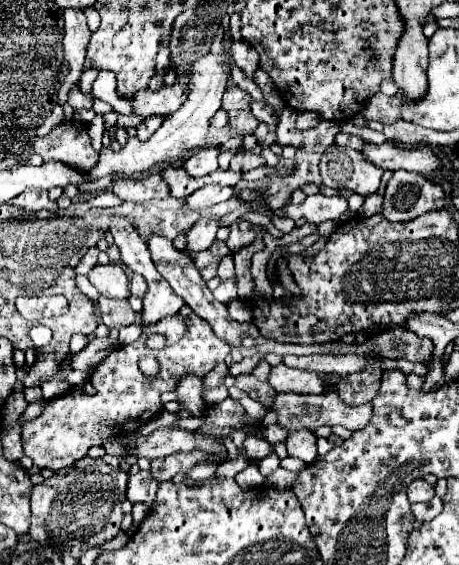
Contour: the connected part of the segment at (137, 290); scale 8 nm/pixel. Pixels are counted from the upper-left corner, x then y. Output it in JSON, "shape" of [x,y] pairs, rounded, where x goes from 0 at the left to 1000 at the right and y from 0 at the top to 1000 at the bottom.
{"shape":[[[298,483],[285,487],[281,515],[285,515],[285,522],[294,522],[294,526],[312,526],[316,515],[320,515],[320,501],[316,501],[316,494],[312,494],[307,487],[298,487]]]}

